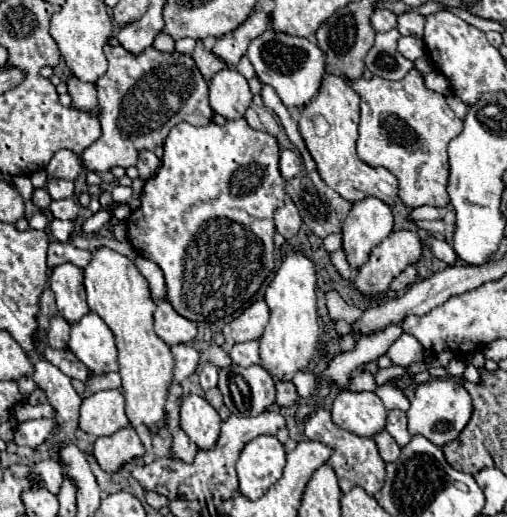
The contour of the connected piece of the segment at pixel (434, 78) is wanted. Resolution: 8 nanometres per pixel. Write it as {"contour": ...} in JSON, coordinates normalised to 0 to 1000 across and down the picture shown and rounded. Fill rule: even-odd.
{"contour":[[[848,139],[836,147],[836,166],[856,174],[856,178],[868,178],[868,182],[880,182],[888,174],[884,166],[884,155],[868,143],[868,139]]]}

